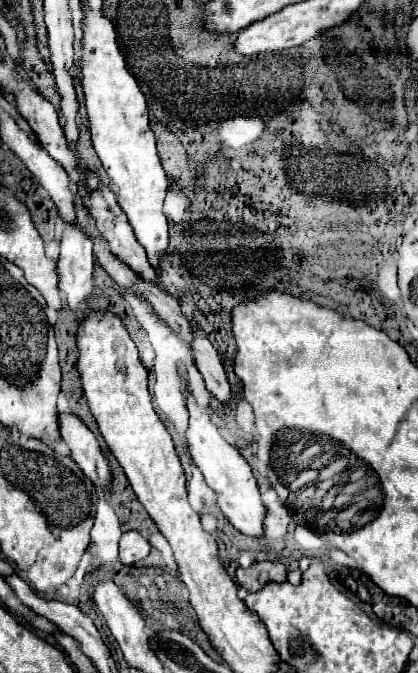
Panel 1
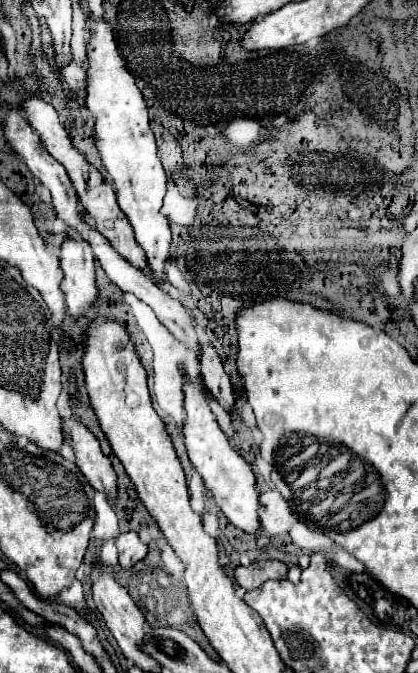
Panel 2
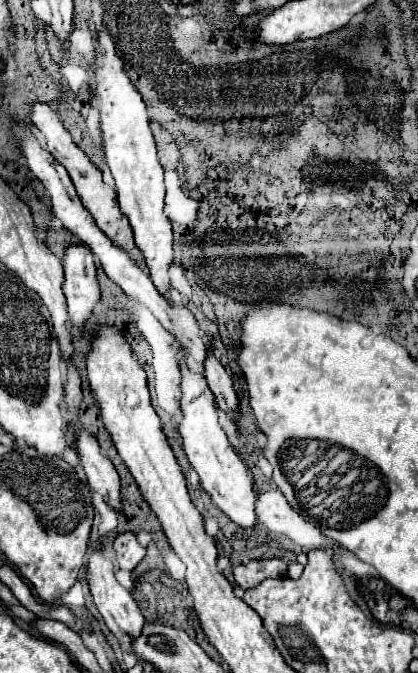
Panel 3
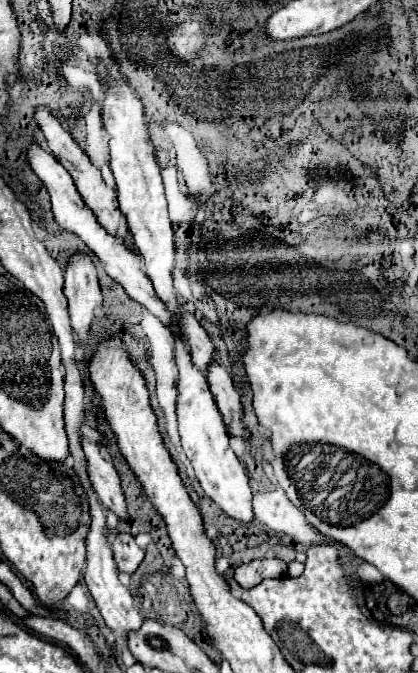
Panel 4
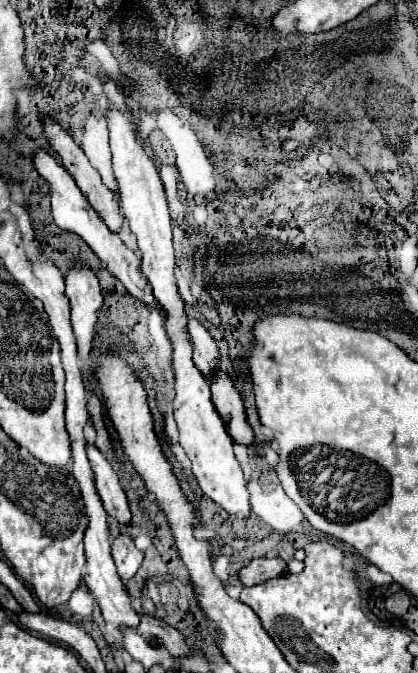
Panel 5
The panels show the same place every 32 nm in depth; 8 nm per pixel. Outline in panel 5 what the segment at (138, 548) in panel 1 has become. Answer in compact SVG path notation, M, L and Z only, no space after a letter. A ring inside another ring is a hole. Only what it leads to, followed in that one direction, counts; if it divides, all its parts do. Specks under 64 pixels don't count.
M120 534L112 542L112 558L116 562L116 568L118 568L120 578L122 580L130 580L136 574L138 566L142 564L144 554L140 550L136 550L136 546L128 538L128 534Z

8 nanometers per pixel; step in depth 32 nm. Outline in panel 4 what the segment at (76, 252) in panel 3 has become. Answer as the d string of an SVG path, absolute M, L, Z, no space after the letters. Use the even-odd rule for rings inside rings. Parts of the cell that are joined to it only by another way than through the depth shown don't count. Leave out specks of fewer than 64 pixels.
M74 254L66 266L64 294L68 298L68 310L72 328L80 346L88 342L90 326L94 322L94 308L102 304L102 292L96 278L96 268L90 256Z

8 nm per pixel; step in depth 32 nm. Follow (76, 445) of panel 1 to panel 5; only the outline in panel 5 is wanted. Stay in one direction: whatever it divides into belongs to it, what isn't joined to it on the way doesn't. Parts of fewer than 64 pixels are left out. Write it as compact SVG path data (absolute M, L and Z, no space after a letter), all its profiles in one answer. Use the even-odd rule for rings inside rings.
M94 444L86 446L86 454L88 454L88 460L90 460L92 470L96 474L96 490L100 494L102 504L104 504L104 510L120 526L128 526L132 520L132 514L130 514L128 500L126 500L126 494L120 486L114 466L100 454L100 450L96 450Z

